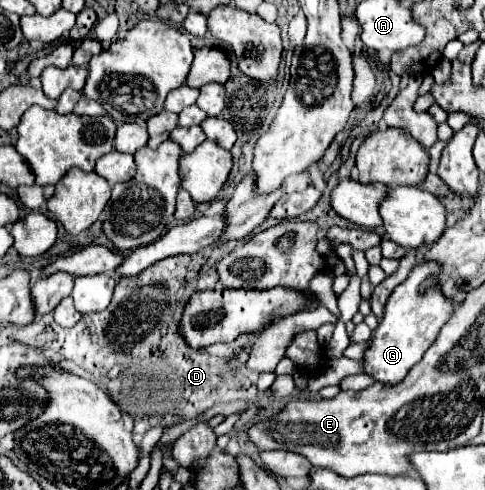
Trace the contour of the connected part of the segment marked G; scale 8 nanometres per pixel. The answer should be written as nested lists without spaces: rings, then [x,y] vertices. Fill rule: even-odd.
[[[421,263],[413,267],[409,277],[395,287],[391,293],[381,323],[373,329],[369,345],[363,353],[363,373],[373,377],[375,381],[383,385],[397,385],[403,381],[403,377],[409,373],[409,369],[423,357],[423,353],[431,347],[437,333],[445,325],[445,321],[451,317],[451,313],[457,309],[453,301],[447,301],[447,297],[441,295],[437,287],[431,287],[429,293],[421,295],[417,289],[419,285],[429,277],[437,273],[437,263]]]

